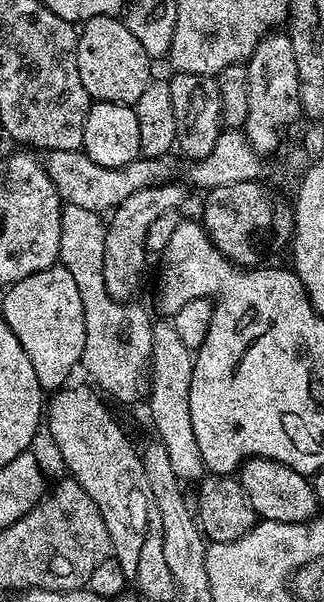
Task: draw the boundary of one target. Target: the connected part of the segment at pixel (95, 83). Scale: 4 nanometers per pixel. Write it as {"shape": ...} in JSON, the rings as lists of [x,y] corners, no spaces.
{"shape":[[[95,16],[83,21],[76,37],[76,61],[78,78],[82,78],[88,97],[96,102],[135,105],[154,78],[154,64],[146,50],[142,50],[142,42],[130,34],[123,19],[114,16]]]}

